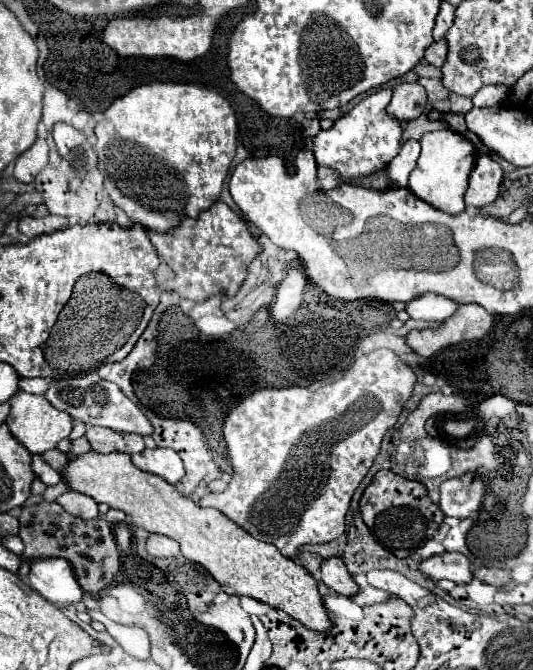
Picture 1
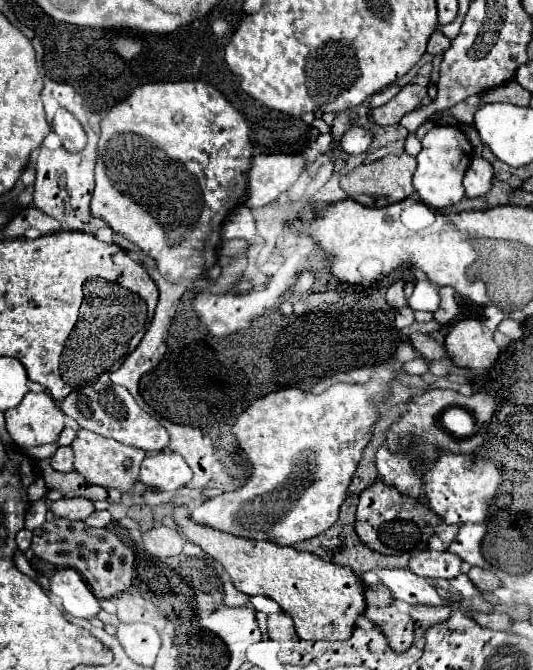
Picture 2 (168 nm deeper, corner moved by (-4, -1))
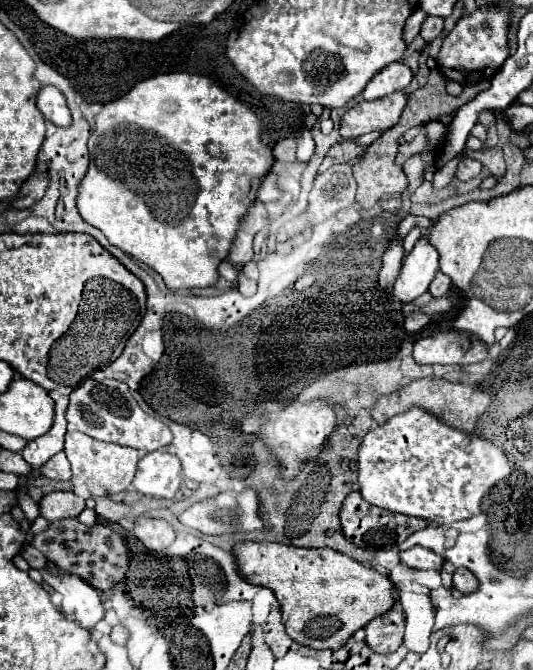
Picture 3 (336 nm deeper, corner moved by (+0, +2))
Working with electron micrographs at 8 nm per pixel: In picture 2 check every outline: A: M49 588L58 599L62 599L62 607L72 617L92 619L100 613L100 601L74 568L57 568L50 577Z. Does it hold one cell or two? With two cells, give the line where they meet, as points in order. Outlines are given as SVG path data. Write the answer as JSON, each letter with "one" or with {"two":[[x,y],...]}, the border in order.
{"A":"one"}

